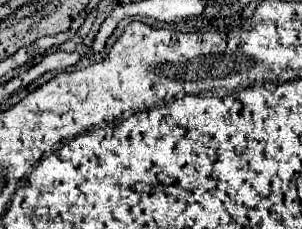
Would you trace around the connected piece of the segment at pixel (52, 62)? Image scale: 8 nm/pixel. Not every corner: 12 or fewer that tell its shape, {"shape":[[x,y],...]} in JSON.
{"shape":[[62,50],[44,56],[20,76],[22,86],[48,70],[64,70],[80,58]]}

